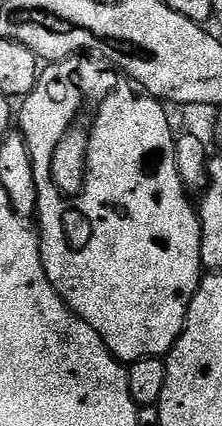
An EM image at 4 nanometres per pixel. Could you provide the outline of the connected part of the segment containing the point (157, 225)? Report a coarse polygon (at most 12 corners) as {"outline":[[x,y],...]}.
{"outline":[[79,54],[16,124],[56,294],[129,366],[204,269],[163,101]]}

